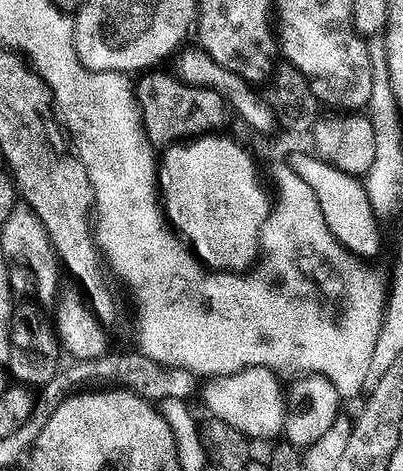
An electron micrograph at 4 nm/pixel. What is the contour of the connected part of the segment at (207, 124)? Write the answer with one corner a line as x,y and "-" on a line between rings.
163,69
148,70
140,74
138,79
134,84
135,97
139,101
143,128
152,147
166,149
172,143
191,141
196,137
223,131
222,127
226,125
227,115
229,116
229,107
213,89
183,83
174,74
166,75

